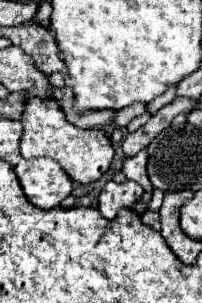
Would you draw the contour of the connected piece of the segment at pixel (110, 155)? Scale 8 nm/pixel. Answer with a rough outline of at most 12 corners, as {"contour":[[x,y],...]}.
{"contour":[[26,101],[22,157],[50,157],[82,185],[114,159],[104,131],[78,129],[58,101]]}

